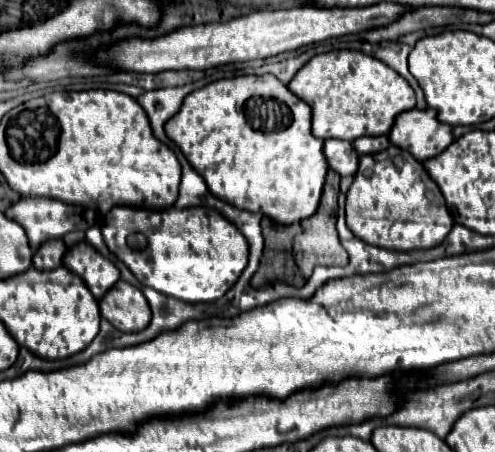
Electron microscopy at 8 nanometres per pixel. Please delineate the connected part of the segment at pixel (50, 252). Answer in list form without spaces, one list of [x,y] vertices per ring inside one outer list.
[[[49,240],[49,244],[41,244],[41,248],[33,256],[33,266],[37,270],[53,270],[59,268],[65,254],[63,240]]]

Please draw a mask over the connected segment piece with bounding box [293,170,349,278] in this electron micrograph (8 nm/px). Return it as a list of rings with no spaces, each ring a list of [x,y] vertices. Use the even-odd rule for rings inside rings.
[[[333,170],[327,172],[327,180],[325,180],[325,186],[323,186],[323,196],[321,196],[321,204],[319,204],[315,216],[307,218],[307,222],[305,220],[301,222],[303,234],[297,236],[295,242],[293,242],[293,256],[295,256],[295,262],[297,262],[303,278],[309,278],[315,266],[341,266],[343,268],[347,264],[347,260],[349,260],[345,248],[339,242],[337,228],[335,228],[335,222],[337,222],[339,180],[341,180],[341,176],[337,176],[337,172],[333,172]]]

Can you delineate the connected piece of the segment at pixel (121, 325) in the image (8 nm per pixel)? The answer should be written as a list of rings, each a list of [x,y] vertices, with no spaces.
[[[119,280],[99,302],[101,316],[121,332],[139,332],[151,320],[151,308],[137,286]]]

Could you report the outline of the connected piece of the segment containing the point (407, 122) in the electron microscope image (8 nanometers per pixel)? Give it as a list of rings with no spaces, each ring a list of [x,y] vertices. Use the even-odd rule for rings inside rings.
[[[415,108],[395,118],[389,140],[393,146],[405,148],[423,162],[441,154],[453,142],[453,134],[449,124],[441,124],[437,120],[437,112],[433,108]]]

